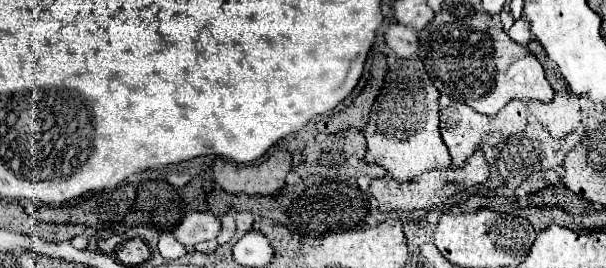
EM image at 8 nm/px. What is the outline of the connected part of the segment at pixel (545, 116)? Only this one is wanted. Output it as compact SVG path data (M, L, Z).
M553 89L555 97L551 103L541 103L541 109L531 109L531 117L539 125L551 129L551 137L567 137L575 125L579 125L581 99L571 89Z

